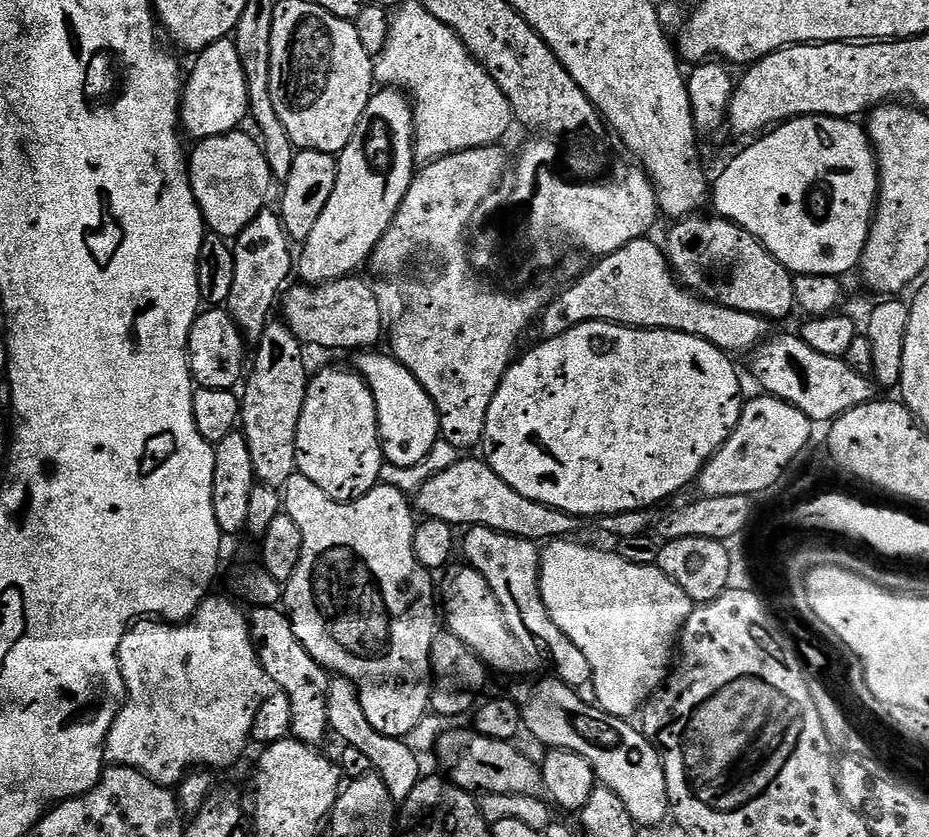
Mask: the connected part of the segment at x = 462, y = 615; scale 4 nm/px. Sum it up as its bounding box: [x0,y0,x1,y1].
[430,562,529,718]

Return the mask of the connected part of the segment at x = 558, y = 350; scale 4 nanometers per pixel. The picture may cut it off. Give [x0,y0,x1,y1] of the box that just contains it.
[482,320,742,518]

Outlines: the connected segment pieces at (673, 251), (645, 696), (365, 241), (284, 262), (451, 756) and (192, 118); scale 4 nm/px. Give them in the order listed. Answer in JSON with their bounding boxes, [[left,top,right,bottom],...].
[[662,214,796,318],[540,538,694,722],[298,86,418,281],[226,211,294,337],[434,726,544,797],[180,38,249,138]]

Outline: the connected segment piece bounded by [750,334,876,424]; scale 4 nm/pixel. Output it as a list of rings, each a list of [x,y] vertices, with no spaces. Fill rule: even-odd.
[[[796,334],[769,335],[764,343],[751,353],[750,359],[752,372],[767,395],[790,402],[816,424],[831,423],[854,405],[867,404],[876,394],[869,377],[858,374],[845,363],[843,357],[819,354]]]

